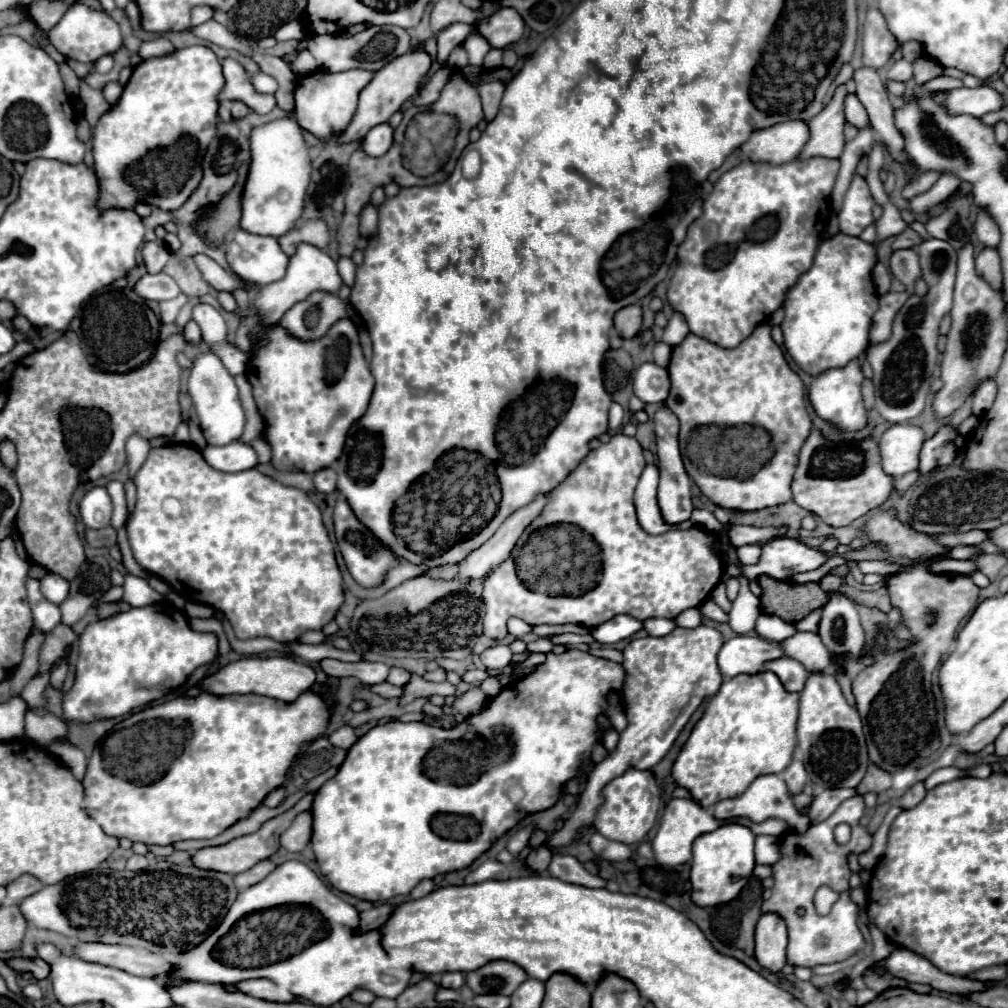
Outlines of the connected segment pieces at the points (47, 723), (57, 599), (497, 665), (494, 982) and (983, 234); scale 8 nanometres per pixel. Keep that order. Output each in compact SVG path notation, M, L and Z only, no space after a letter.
M28 711L24 729L26 729L26 737L40 747L52 745L56 741L68 741L68 723L52 713L38 715Z
M48 573L42 581L40 581L40 591L42 591L42 595L48 599L48 601L52 601L52 603L62 603L66 597L68 597L68 591L70 591L70 583L64 579L64 577L60 577L60 575L56 575L56 573Z
M494 645L486 651L480 653L480 661L486 665L486 669L490 673L494 671L504 671L504 667L508 667L512 663L512 651L508 649L508 645Z
M492 961L484 967L466 973L466 985L474 993L512 995L520 983L528 979L526 971L512 961Z
M978 209L978 217L974 223L974 231L978 235L978 239L986 245L986 247L998 247L1000 243L1000 229L996 225L996 221L992 219L992 215L986 209Z

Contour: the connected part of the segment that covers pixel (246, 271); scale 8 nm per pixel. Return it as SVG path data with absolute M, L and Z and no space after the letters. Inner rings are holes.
M244 235L236 245L224 245L230 269L244 281L254 285L268 285L284 277L288 255L280 249L278 239L262 235ZM232 249L232 259L230 259Z

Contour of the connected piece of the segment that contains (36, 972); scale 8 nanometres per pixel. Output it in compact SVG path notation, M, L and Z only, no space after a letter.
M24 957L8 959L6 965L12 967L14 971L18 971L18 973L32 973L34 979L46 979L48 971L50 971L50 967L38 957L34 957L34 959L24 959Z

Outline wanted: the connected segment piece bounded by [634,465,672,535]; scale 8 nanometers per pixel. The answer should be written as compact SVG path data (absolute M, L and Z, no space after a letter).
M646 465L642 471L642 477L638 481L638 487L634 491L634 505L636 505L636 515L640 527L650 533L658 535L664 529L672 529L662 525L662 515L656 503L657 487L659 483L659 470L656 465Z

